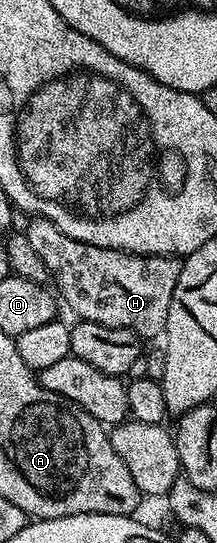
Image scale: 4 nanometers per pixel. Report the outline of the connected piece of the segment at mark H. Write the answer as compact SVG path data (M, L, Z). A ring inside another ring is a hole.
M33 216L28 221L29 227L24 227L23 233L31 242L31 247L35 248L39 260L47 264L52 285L60 301L64 305L66 302L78 314L76 317L80 321L107 324L111 328L127 328L142 340L153 338L156 334L157 337L164 335L171 296L175 296L175 284L179 284L182 263L180 257L167 254L128 254L122 250L99 248L95 244L80 242L59 232L59 228L55 228L55 224L51 224L51 220L46 218Z

